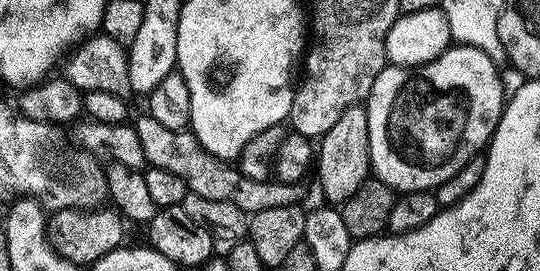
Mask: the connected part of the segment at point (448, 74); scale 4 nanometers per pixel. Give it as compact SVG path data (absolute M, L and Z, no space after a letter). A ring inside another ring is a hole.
M452 46L446 52L442 52L436 60L422 64L420 68L397 68L394 66L383 68L381 74L377 74L371 92L365 101L367 125L369 126L369 154L371 155L371 171L374 179L380 180L385 186L394 188L399 194L430 192L437 186L441 186L441 182L453 178L453 174L457 174L457 170L461 170L461 166L465 166L465 162L469 162L469 158L480 155L488 147L503 113L505 92L503 96L503 80L499 77L499 71L500 69L483 52L466 46Z

